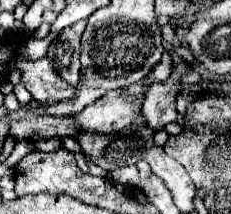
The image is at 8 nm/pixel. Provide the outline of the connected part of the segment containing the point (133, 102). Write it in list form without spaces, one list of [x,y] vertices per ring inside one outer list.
[[[148,76],[128,90],[110,90],[104,98],[96,100],[92,106],[86,106],[84,112],[74,118],[80,122],[82,130],[96,130],[106,134],[120,132],[142,116],[140,108],[146,80]]]

